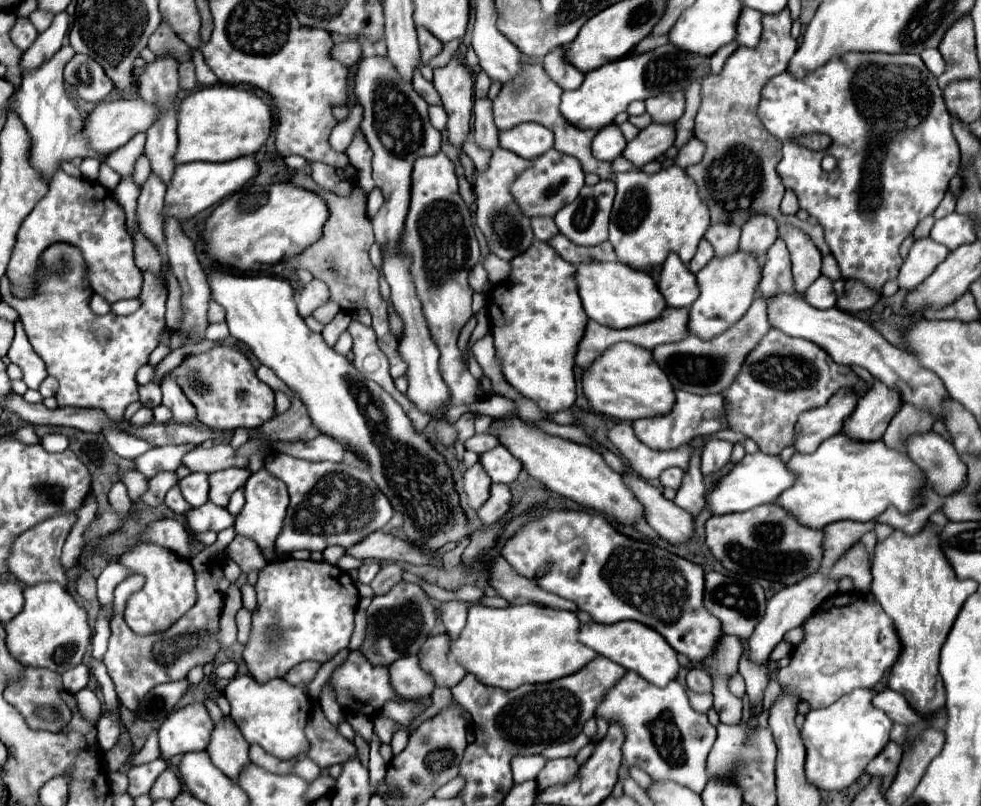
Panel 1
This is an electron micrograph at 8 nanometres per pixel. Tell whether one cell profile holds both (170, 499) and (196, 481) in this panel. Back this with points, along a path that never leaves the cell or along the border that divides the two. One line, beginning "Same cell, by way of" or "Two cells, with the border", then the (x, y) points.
Two cells, with the border (178, 485), (181, 489), (183, 498), (187, 499), (187, 502), (189, 502), (192, 508)

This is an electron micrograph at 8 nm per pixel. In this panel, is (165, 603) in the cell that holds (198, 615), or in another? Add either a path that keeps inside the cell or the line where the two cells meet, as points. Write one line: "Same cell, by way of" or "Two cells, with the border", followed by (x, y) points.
Two cells, with the border (143, 636), (160, 634), (167, 631), (171, 626), (175, 625), (179, 618), (182, 618), (195, 606), (198, 598), (196, 573)

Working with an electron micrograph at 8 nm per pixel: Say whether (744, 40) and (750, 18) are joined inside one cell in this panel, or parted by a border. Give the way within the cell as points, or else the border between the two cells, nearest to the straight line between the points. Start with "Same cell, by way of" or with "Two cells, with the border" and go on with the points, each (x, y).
Same cell, by way of (750, 34)

